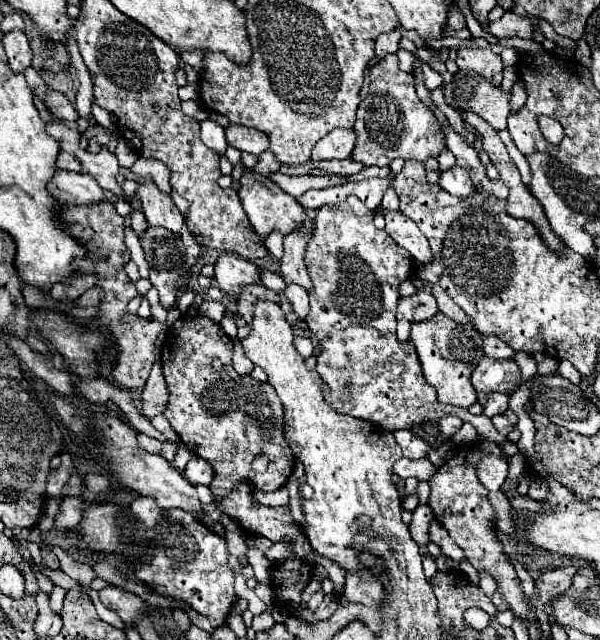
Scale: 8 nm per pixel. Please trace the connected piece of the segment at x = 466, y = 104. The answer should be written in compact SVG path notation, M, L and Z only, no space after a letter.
M459 70L449 84L445 84L445 100L455 110L473 110L483 120L487 120L495 130L507 128L507 116L511 114L511 92L503 92L501 84L491 84L485 76L471 70Z

